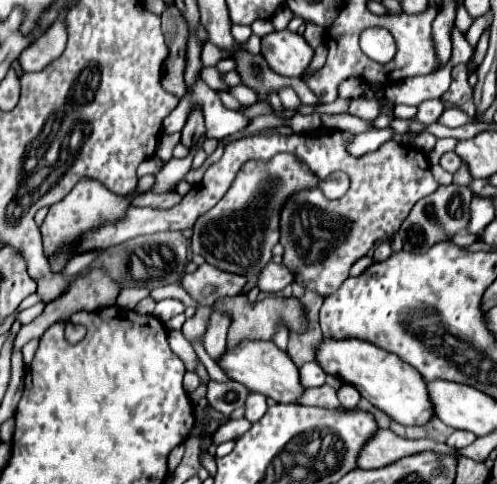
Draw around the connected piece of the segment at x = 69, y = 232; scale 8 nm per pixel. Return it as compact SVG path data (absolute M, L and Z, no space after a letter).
M81 179L75 189L59 203L55 203L53 207L49 207L49 213L41 225L41 235L43 235L43 247L45 247L45 255L53 255L59 249L69 247L71 243L75 243L77 239L81 239L83 233L99 227L101 223L109 223L115 221L119 217L125 215L127 207L131 205L133 199L129 197L121 197L111 193L107 187L103 187L99 181L93 179Z

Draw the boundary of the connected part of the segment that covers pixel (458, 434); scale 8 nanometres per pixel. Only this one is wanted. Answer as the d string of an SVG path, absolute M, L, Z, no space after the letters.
M453 431L445 443L451 445L451 447L455 447L455 449L461 449L461 447L471 445L473 441L475 441L473 433L469 433L469 431Z

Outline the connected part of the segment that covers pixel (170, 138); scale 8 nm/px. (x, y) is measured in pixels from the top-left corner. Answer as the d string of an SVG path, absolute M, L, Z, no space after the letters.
M169 133L169 135L163 135L159 145L157 145L157 153L163 153L163 161L171 159L171 153L173 153L173 147L181 141L181 133Z

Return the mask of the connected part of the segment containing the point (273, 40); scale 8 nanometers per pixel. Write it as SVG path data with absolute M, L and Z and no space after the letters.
M273 31L261 37L261 55L275 73L301 77L313 59L313 49L299 33Z

